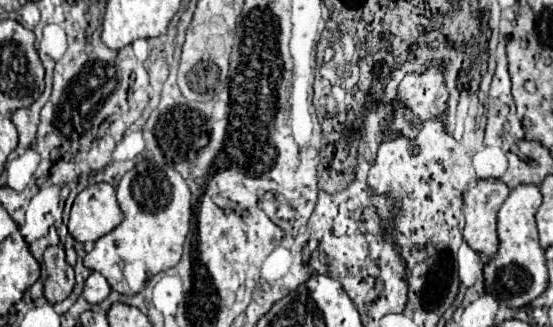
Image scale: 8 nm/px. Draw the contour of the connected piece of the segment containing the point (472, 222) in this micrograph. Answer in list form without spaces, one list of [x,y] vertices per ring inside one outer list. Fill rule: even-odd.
[[[476,180],[462,194],[464,230],[462,236],[470,248],[474,248],[482,258],[490,260],[498,250],[496,236],[496,214],[510,188],[502,180]]]

